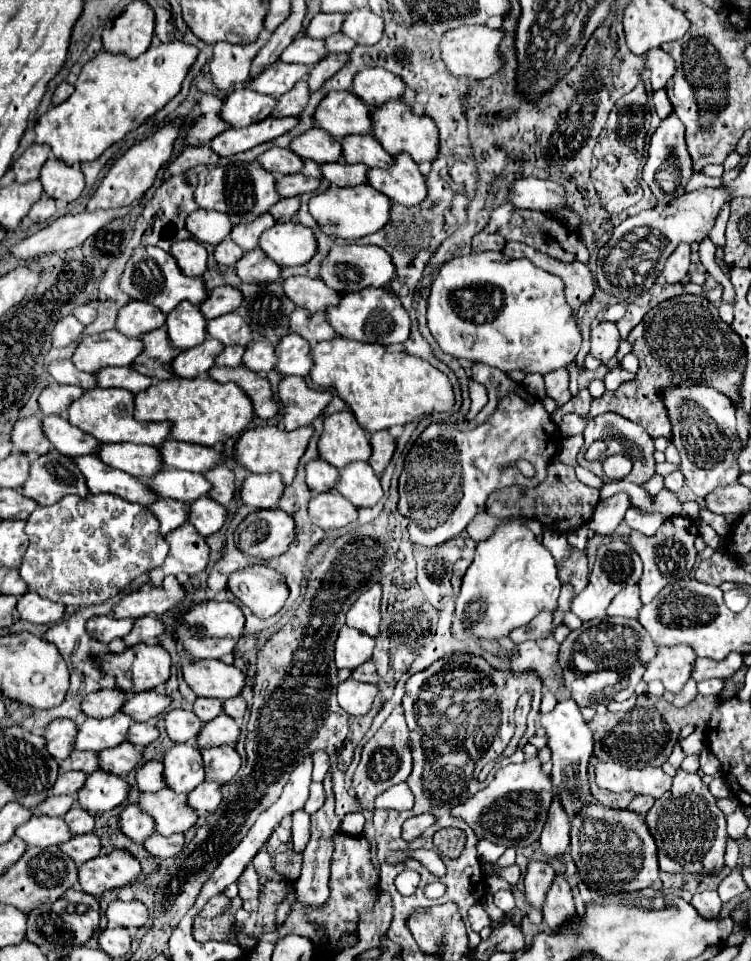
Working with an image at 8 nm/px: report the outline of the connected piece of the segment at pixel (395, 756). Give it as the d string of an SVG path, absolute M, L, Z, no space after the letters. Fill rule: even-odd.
M395 708L391 716L383 722L383 726L377 730L377 734L365 744L361 762L355 770L353 778L353 790L357 794L357 800L361 808L373 812L375 810L375 798L389 790L391 786L405 782L411 774L413 768L413 758L411 758L411 748L409 748L409 728L405 724L405 716L401 708Z

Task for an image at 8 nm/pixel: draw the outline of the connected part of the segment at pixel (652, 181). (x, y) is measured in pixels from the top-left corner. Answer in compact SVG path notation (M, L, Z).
M669 114L651 136L649 158L643 170L643 180L649 184L657 200L671 202L673 198L685 194L685 184L691 178L691 174L693 174L693 162L685 144L685 126L675 114Z

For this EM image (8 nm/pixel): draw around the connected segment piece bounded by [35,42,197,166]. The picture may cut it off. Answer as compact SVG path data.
M181 42L159 44L135 60L99 52L83 66L71 98L37 120L35 142L51 146L53 156L69 166L97 160L109 146L139 128L181 90L181 82L195 58L197 50Z

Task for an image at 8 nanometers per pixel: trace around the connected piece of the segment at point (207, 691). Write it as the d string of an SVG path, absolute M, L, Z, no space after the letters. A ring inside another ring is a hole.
M195 660L181 666L183 680L203 698L227 700L239 696L245 686L245 674L221 660Z

